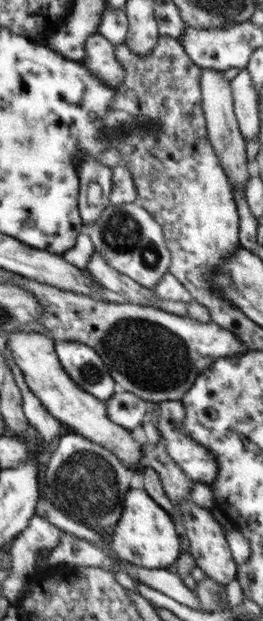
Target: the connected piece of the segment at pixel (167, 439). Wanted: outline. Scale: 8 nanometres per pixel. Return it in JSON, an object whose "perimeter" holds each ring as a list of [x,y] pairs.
{"perimeter":[[[181,400],[157,402],[159,414],[156,427],[165,443],[167,454],[198,483],[210,485],[218,475],[215,455],[181,430],[185,416]]]}

